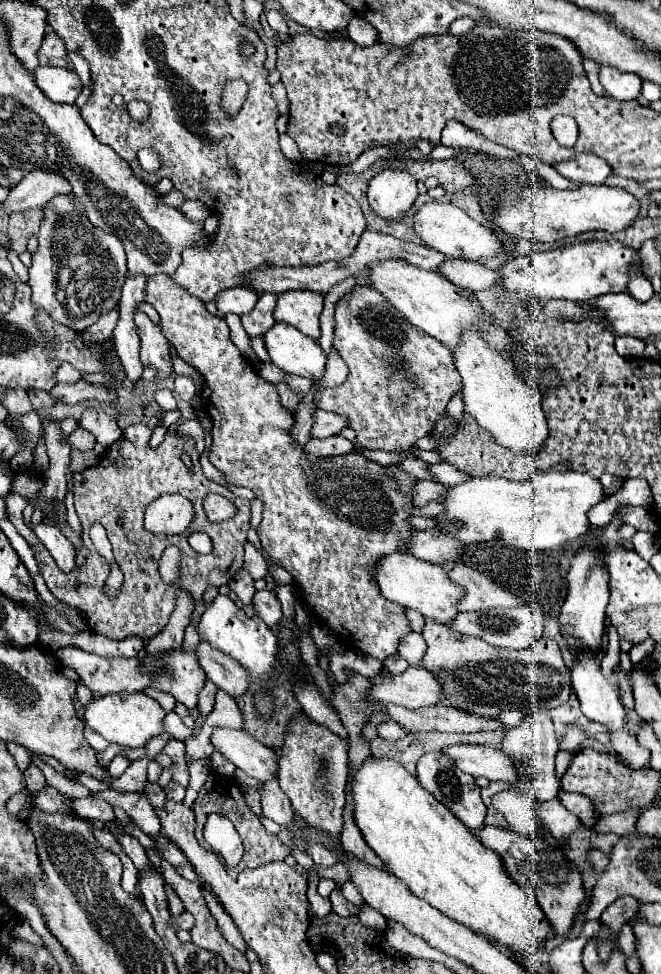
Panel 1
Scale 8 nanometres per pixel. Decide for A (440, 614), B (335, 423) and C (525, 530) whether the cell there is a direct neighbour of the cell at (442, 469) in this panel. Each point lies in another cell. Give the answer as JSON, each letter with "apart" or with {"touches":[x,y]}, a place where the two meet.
{"A":"apart","B":"apart","C":{"touches":[461,483]}}

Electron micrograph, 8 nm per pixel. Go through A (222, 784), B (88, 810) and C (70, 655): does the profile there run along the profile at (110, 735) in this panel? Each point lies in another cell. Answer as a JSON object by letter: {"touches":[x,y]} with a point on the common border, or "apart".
{"A":"apart","B":"apart","C":{"touches":[117,692]}}

